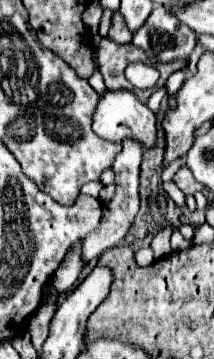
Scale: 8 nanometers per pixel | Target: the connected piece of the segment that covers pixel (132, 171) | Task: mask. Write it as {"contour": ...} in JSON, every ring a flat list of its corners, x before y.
{"contour":[[127,139,123,143,123,151,115,157,113,163,113,171,115,171,115,185,117,185,117,193,115,197,103,207,103,219,99,223,97,229,93,229,89,235,85,235,85,239,81,239,79,251,81,251,81,259,83,263,89,263,91,257,99,257,103,251,113,249,115,245,121,243,121,239,125,237,127,229,131,227,137,211,139,211,139,165,141,165,141,143]]}

